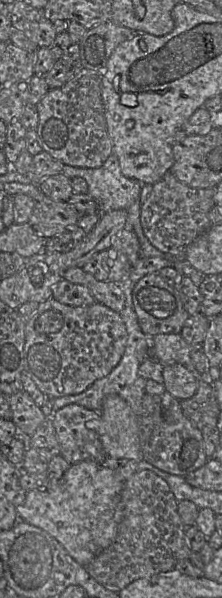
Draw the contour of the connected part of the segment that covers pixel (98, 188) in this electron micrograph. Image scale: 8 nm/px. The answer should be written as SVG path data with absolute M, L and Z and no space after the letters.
M114 154L109 156L104 164L99 168L80 168L64 165L62 173L69 179L79 177L86 181L88 185L87 194L94 198L94 200L97 202L100 215L113 210L125 210L127 212L128 222L139 240L140 258L161 257L173 262L173 265L176 262L186 261L184 257L169 258L169 256L158 250L150 243L143 231L140 221L142 205L140 194L143 184L137 180L127 178L121 173L118 158Z

